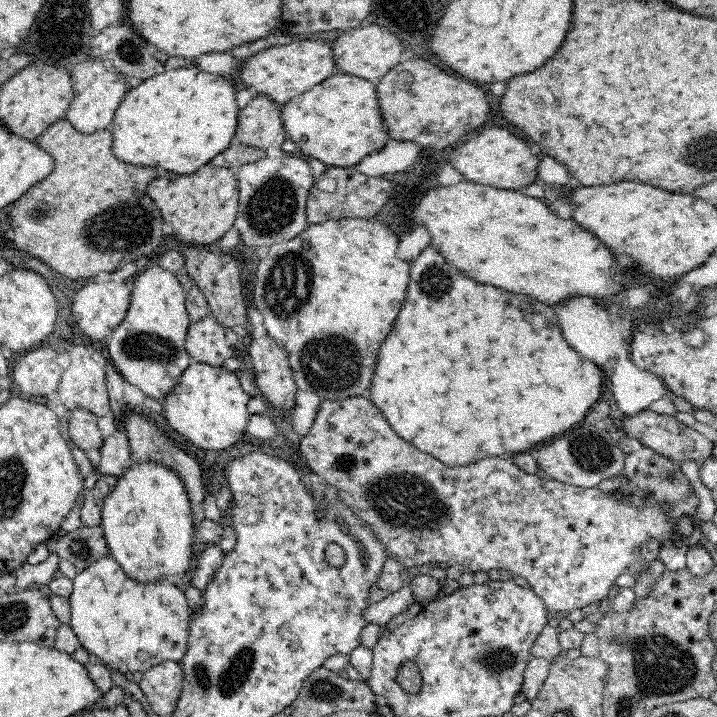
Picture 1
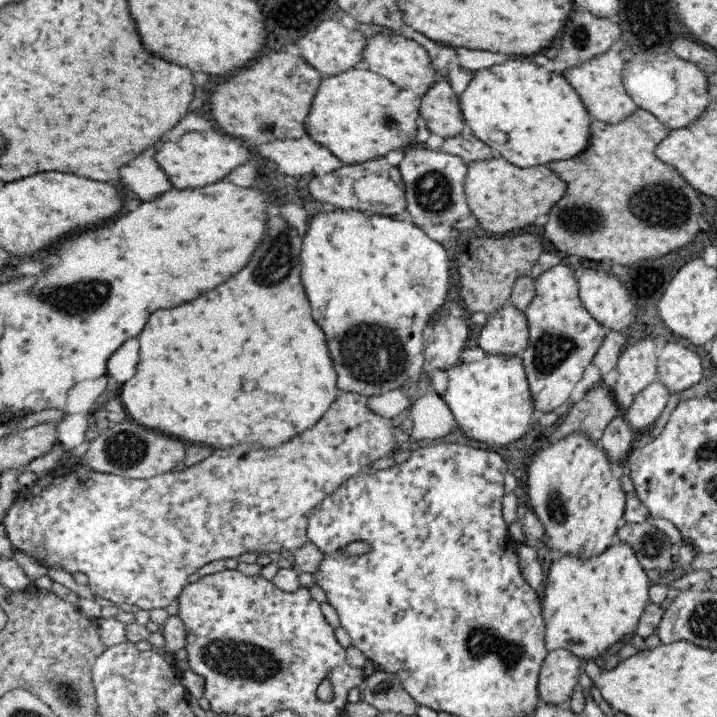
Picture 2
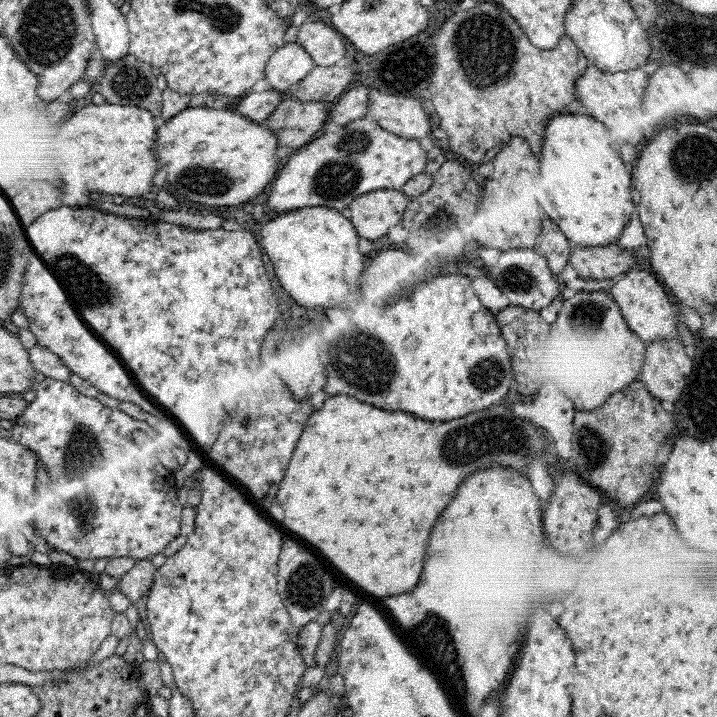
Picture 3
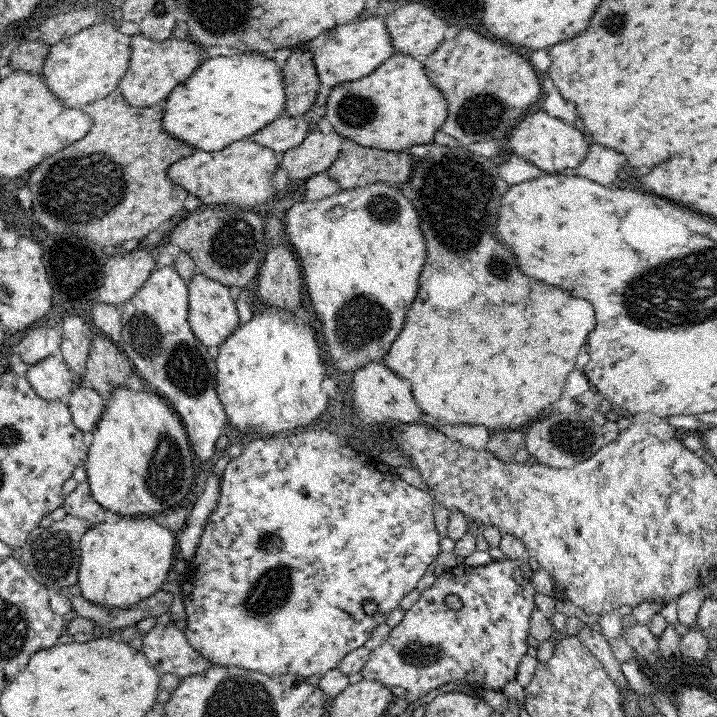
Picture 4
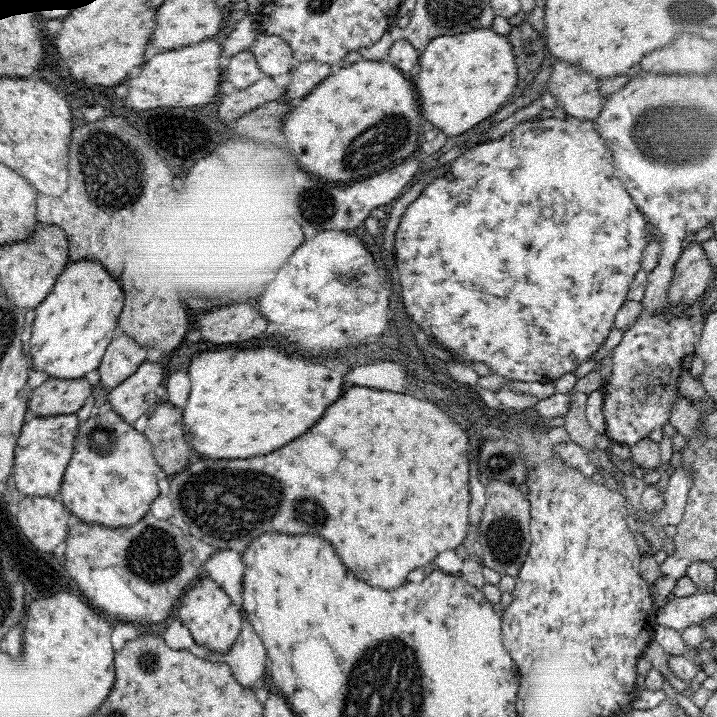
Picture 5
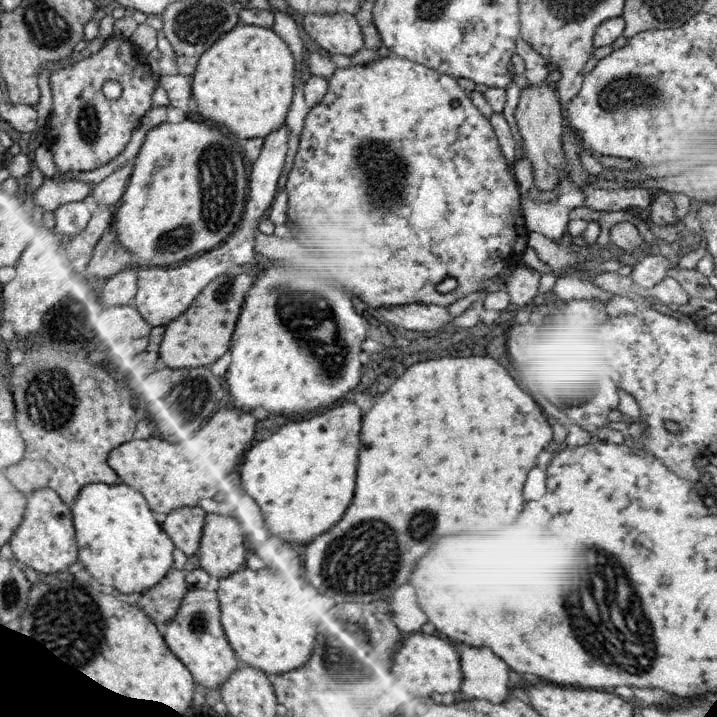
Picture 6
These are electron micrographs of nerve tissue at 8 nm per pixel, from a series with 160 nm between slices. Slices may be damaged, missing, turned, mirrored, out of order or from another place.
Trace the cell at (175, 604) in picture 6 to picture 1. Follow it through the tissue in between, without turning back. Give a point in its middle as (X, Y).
(259, 126)

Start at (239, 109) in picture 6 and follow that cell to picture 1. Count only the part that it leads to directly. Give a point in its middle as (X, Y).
(129, 626)

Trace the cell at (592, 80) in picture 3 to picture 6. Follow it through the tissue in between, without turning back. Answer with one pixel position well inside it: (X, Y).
(46, 540)

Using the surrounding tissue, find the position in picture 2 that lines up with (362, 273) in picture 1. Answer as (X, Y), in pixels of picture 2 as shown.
(354, 273)

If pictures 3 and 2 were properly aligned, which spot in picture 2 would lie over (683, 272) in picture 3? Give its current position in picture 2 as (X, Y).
(409, 15)

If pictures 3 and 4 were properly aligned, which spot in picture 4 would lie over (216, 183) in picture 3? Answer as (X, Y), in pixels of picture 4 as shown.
(173, 481)

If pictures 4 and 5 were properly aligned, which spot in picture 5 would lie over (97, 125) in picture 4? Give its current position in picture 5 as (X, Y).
(63, 179)

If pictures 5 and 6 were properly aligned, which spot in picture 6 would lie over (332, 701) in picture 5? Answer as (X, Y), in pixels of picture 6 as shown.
(561, 630)

